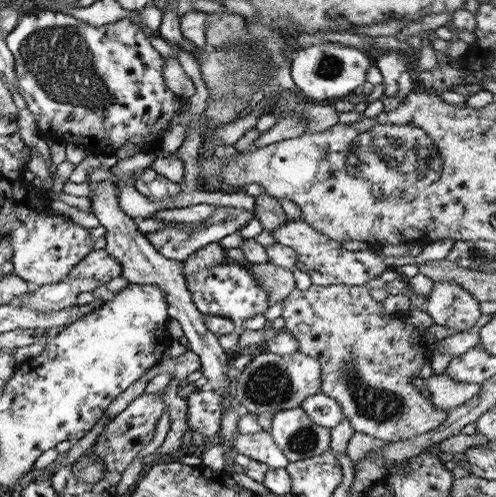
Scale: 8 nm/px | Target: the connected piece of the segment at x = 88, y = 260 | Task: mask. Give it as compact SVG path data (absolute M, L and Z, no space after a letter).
M99 249L90 251L84 258L71 268L69 277L94 278L98 282L109 282L109 280L120 276L121 265L115 259L107 255L106 250Z

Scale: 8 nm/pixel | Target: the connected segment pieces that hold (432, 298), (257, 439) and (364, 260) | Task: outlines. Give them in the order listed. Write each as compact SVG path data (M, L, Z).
M436 280L432 283L423 310L433 322L455 332L471 328L480 315L478 301L458 284Z
M267 431L252 434L240 434L235 440L236 454L245 454L247 458L262 462L268 467L283 467L288 463L287 457L275 446Z
M286 219L281 227L271 232L274 244L292 248L297 254L296 266L307 272L312 285L329 286L332 284L347 286L363 286L369 280L379 277L385 271L382 257L371 249L349 251L341 247L340 243L328 236L317 232L304 221Z

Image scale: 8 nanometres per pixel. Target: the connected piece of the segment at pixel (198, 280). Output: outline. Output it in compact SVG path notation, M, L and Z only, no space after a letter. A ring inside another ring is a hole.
M226 261L217 266L201 269L189 277L185 276L184 279L190 292L190 299L202 315L220 316L233 322L241 322L255 314L262 315L268 307L268 294L253 279L244 263Z

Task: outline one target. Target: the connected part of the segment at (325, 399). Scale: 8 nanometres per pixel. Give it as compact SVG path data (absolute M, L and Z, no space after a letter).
M319 392L304 398L300 408L313 421L313 424L323 428L331 429L343 419L337 400Z

